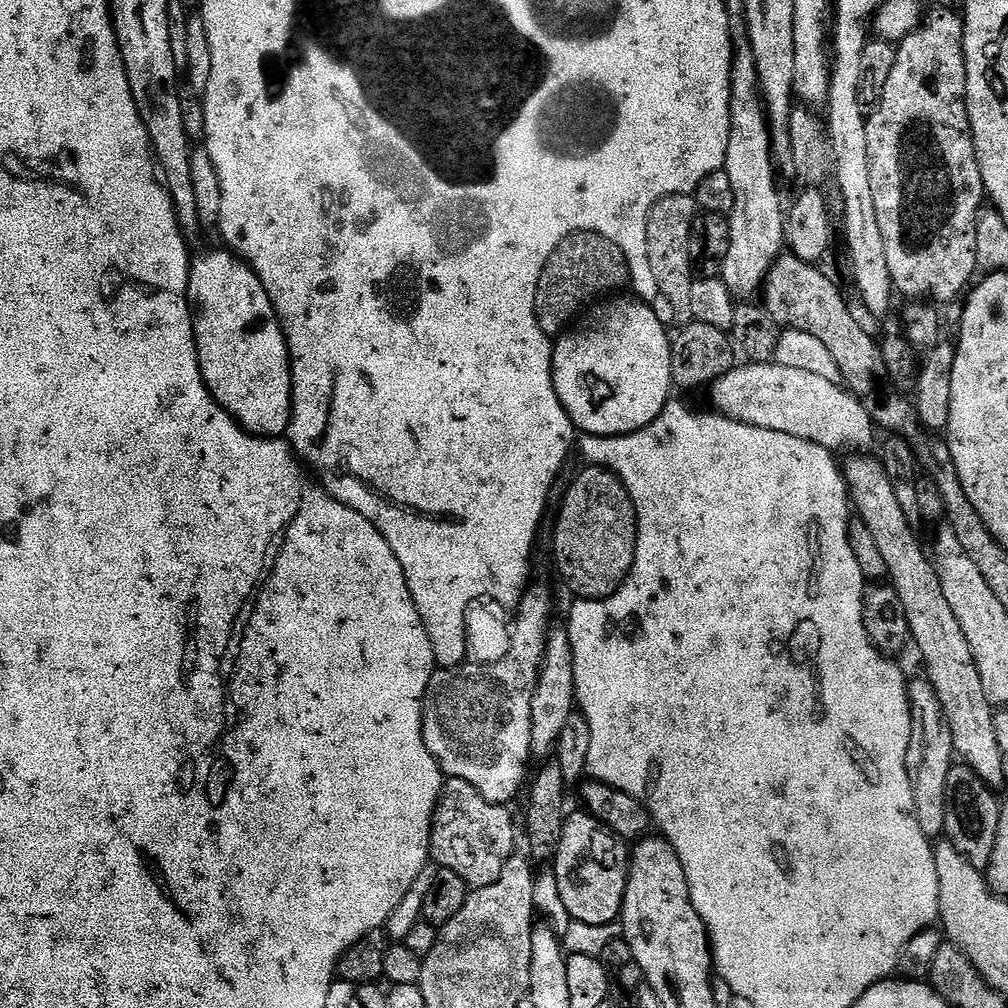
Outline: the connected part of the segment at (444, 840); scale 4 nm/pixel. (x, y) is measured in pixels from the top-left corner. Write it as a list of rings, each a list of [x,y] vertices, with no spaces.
[[[445,779],[440,801],[436,804],[436,812],[432,815],[432,850],[431,859],[441,868],[454,870],[458,878],[468,883],[469,889],[490,886],[499,878],[502,866],[514,856],[512,843],[516,840],[516,832],[512,829],[512,816],[509,809],[502,804],[492,804],[470,782],[465,780]]]

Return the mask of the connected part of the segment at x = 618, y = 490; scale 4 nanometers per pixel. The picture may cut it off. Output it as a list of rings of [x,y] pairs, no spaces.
[[[584,466],[572,480],[564,501],[560,504],[560,517],[556,520],[556,568],[573,597],[582,600],[605,600],[626,582],[636,557],[636,507],[626,486],[609,468]]]

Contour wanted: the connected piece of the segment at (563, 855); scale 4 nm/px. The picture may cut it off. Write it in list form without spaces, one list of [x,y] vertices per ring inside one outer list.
[[[573,811],[566,822],[562,842],[554,855],[554,871],[562,903],[571,919],[590,926],[602,926],[613,923],[623,909],[630,848],[595,816],[579,811]]]

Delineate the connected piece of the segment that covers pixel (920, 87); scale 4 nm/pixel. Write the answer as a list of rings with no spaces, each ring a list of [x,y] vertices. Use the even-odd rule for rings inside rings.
[[[937,7],[936,12],[932,12],[923,17],[922,23],[919,28],[908,33],[903,40],[899,41],[896,50],[896,61],[894,62],[894,67],[890,70],[890,75],[886,78],[886,88],[883,90],[883,96],[880,99],[878,107],[867,117],[867,130],[866,130],[866,152],[867,161],[869,163],[869,175],[870,175],[870,190],[873,191],[873,199],[875,210],[877,211],[878,226],[879,230],[882,232],[882,238],[886,242],[886,264],[890,266],[890,278],[892,279],[892,287],[897,293],[900,292],[904,296],[929,296],[932,300],[952,300],[955,296],[963,297],[965,295],[966,289],[973,283],[972,275],[977,275],[978,265],[976,262],[976,252],[977,252],[977,214],[980,211],[984,202],[984,184],[981,182],[980,167],[977,162],[976,148],[973,146],[972,138],[972,128],[969,126],[969,114],[968,114],[968,103],[965,98],[966,92],[966,58],[964,57],[964,17],[959,11]]]

